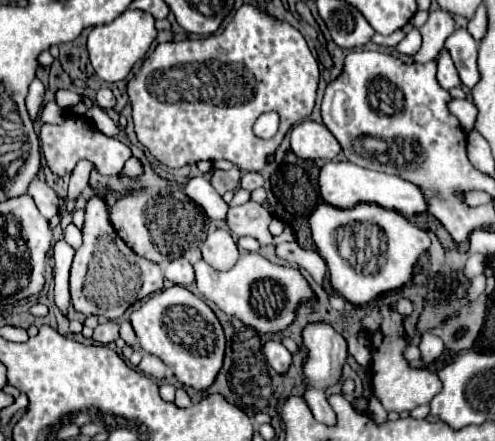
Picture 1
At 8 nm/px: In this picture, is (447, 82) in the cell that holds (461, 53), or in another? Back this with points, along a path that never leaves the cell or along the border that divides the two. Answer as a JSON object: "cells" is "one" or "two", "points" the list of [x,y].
{"cells":"two","points":[[444,47],[448,49],[450,55],[452,56],[452,59],[454,60],[456,69],[458,70],[460,76],[461,84]]}

